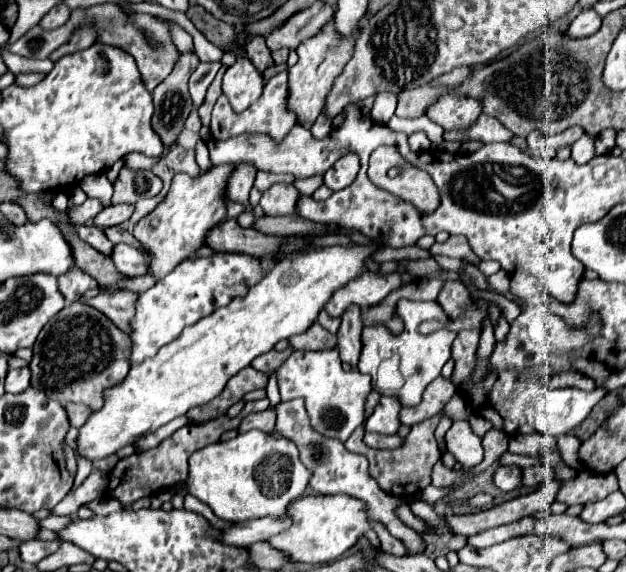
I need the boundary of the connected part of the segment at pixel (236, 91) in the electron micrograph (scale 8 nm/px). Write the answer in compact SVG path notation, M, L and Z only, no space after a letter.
M250 58L238 60L234 66L230 66L222 80L222 92L228 96L236 112L242 112L254 100L258 100L262 88L264 88L262 72L254 66Z

